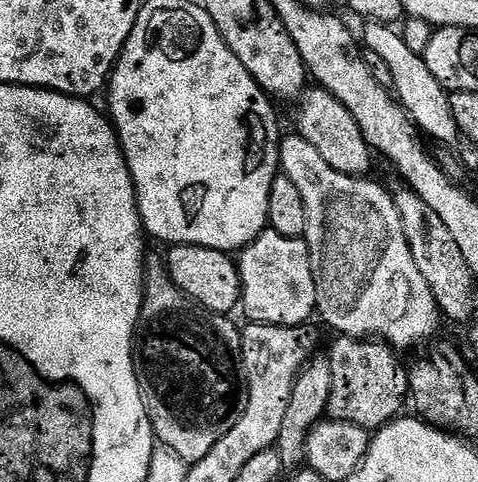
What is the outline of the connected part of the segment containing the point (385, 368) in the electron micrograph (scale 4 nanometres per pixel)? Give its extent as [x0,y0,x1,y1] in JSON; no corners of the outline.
[327,337,410,433]

